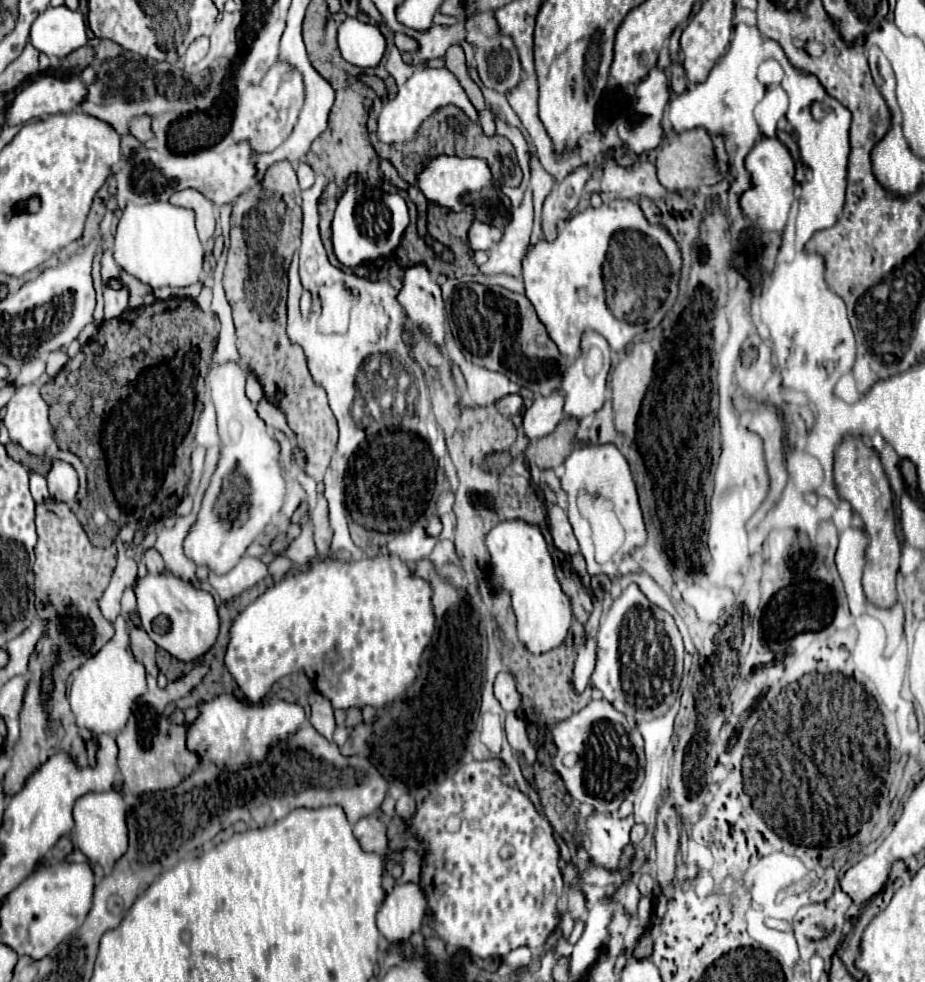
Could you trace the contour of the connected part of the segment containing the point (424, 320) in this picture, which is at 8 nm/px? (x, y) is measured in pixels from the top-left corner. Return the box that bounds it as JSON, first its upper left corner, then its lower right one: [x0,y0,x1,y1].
[397,264,445,348]

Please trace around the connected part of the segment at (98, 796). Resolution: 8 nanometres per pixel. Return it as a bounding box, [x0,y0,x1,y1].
[73,790,127,872]

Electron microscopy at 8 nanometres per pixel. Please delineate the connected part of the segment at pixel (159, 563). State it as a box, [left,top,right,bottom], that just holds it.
[143,548,165,574]

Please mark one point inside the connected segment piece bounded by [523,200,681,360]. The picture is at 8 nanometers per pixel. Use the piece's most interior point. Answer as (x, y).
(563, 279)

